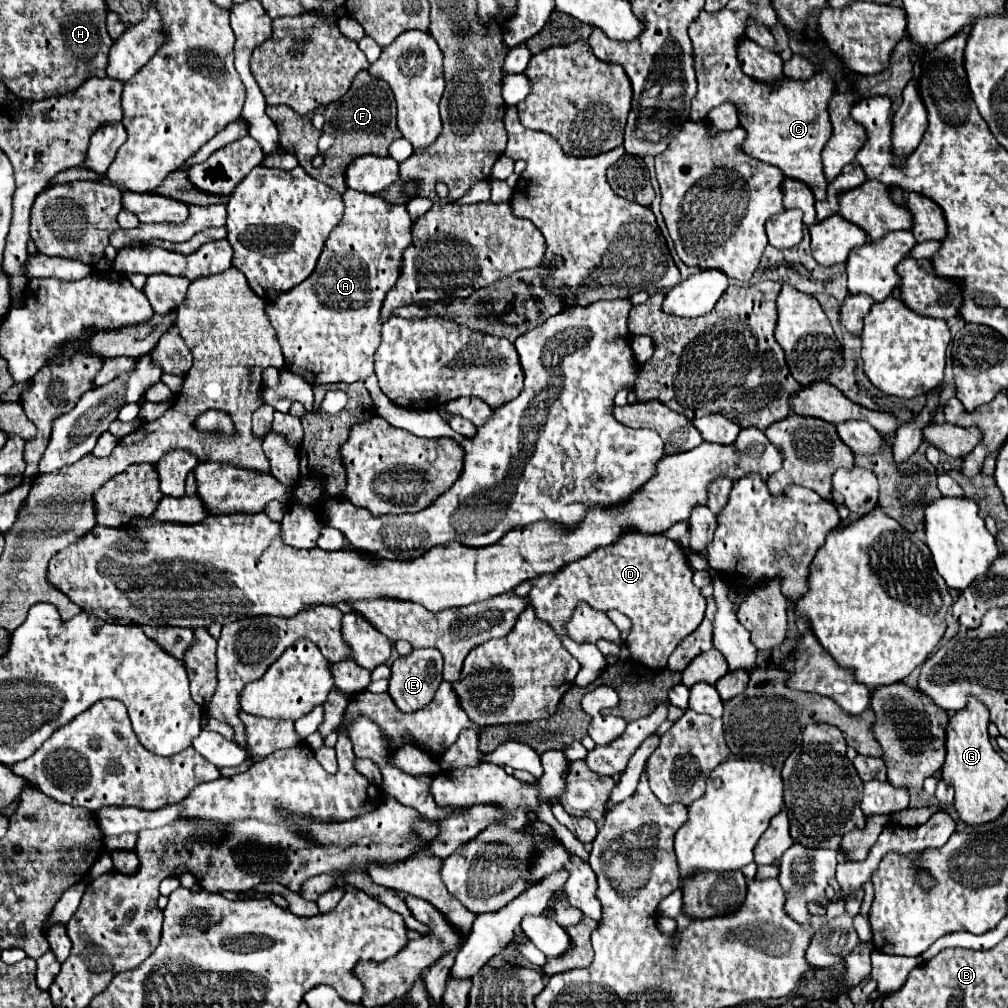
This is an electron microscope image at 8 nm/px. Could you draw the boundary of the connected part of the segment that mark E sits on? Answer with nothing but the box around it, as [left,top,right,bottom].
[388,649,442,713]

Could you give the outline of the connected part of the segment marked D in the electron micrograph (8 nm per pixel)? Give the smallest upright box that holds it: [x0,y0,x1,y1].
[528,533,706,688]

